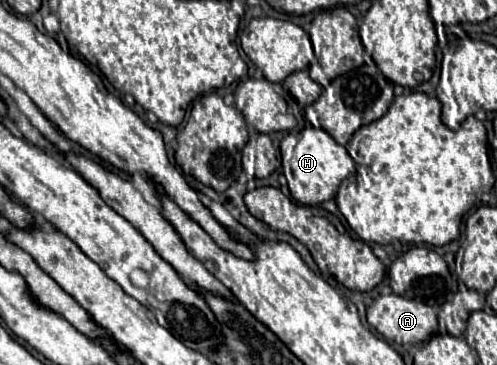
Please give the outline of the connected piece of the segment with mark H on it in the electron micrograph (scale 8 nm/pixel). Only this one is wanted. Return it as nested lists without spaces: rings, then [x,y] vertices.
[[[307,121],[303,130],[292,131],[280,145],[281,163],[291,197],[302,205],[318,205],[334,199],[338,185],[354,173],[354,161],[324,129],[314,129]]]

